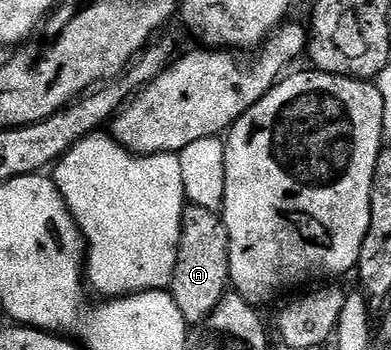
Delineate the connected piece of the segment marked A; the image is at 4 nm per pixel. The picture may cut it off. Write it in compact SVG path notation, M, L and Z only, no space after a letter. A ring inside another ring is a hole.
M191 204L182 210L182 234L176 255L176 271L168 292L174 296L180 315L194 327L201 326L212 315L216 303L230 285L230 252L228 231L221 216L212 210Z

